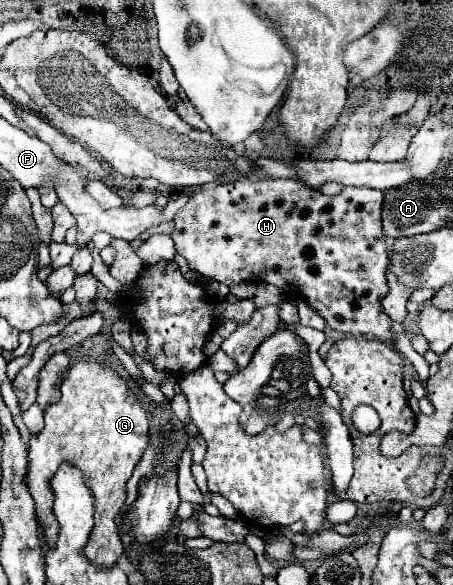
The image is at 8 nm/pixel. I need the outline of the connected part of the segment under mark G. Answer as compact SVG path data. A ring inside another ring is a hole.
M77 361L67 369L67 379L61 385L61 397L57 403L47 407L45 411L45 427L41 433L31 435L29 439L29 473L25 483L29 485L29 493L33 495L35 509L37 509L37 521L41 521L41 533L49 545L57 541L57 519L53 517L53 489L49 489L49 481L53 479L53 473L59 469L61 463L73 463L83 473L85 485L89 487L93 499L95 499L95 525L89 535L89 541L85 545L85 557L101 567L113 567L121 553L123 545L119 539L119 529L115 523L115 517L119 515L125 499L127 499L127 481L133 475L135 465L145 453L145 447L149 445L149 423L147 415L135 397L135 393L125 385L125 381L111 369L101 363L87 363L87 361Z

